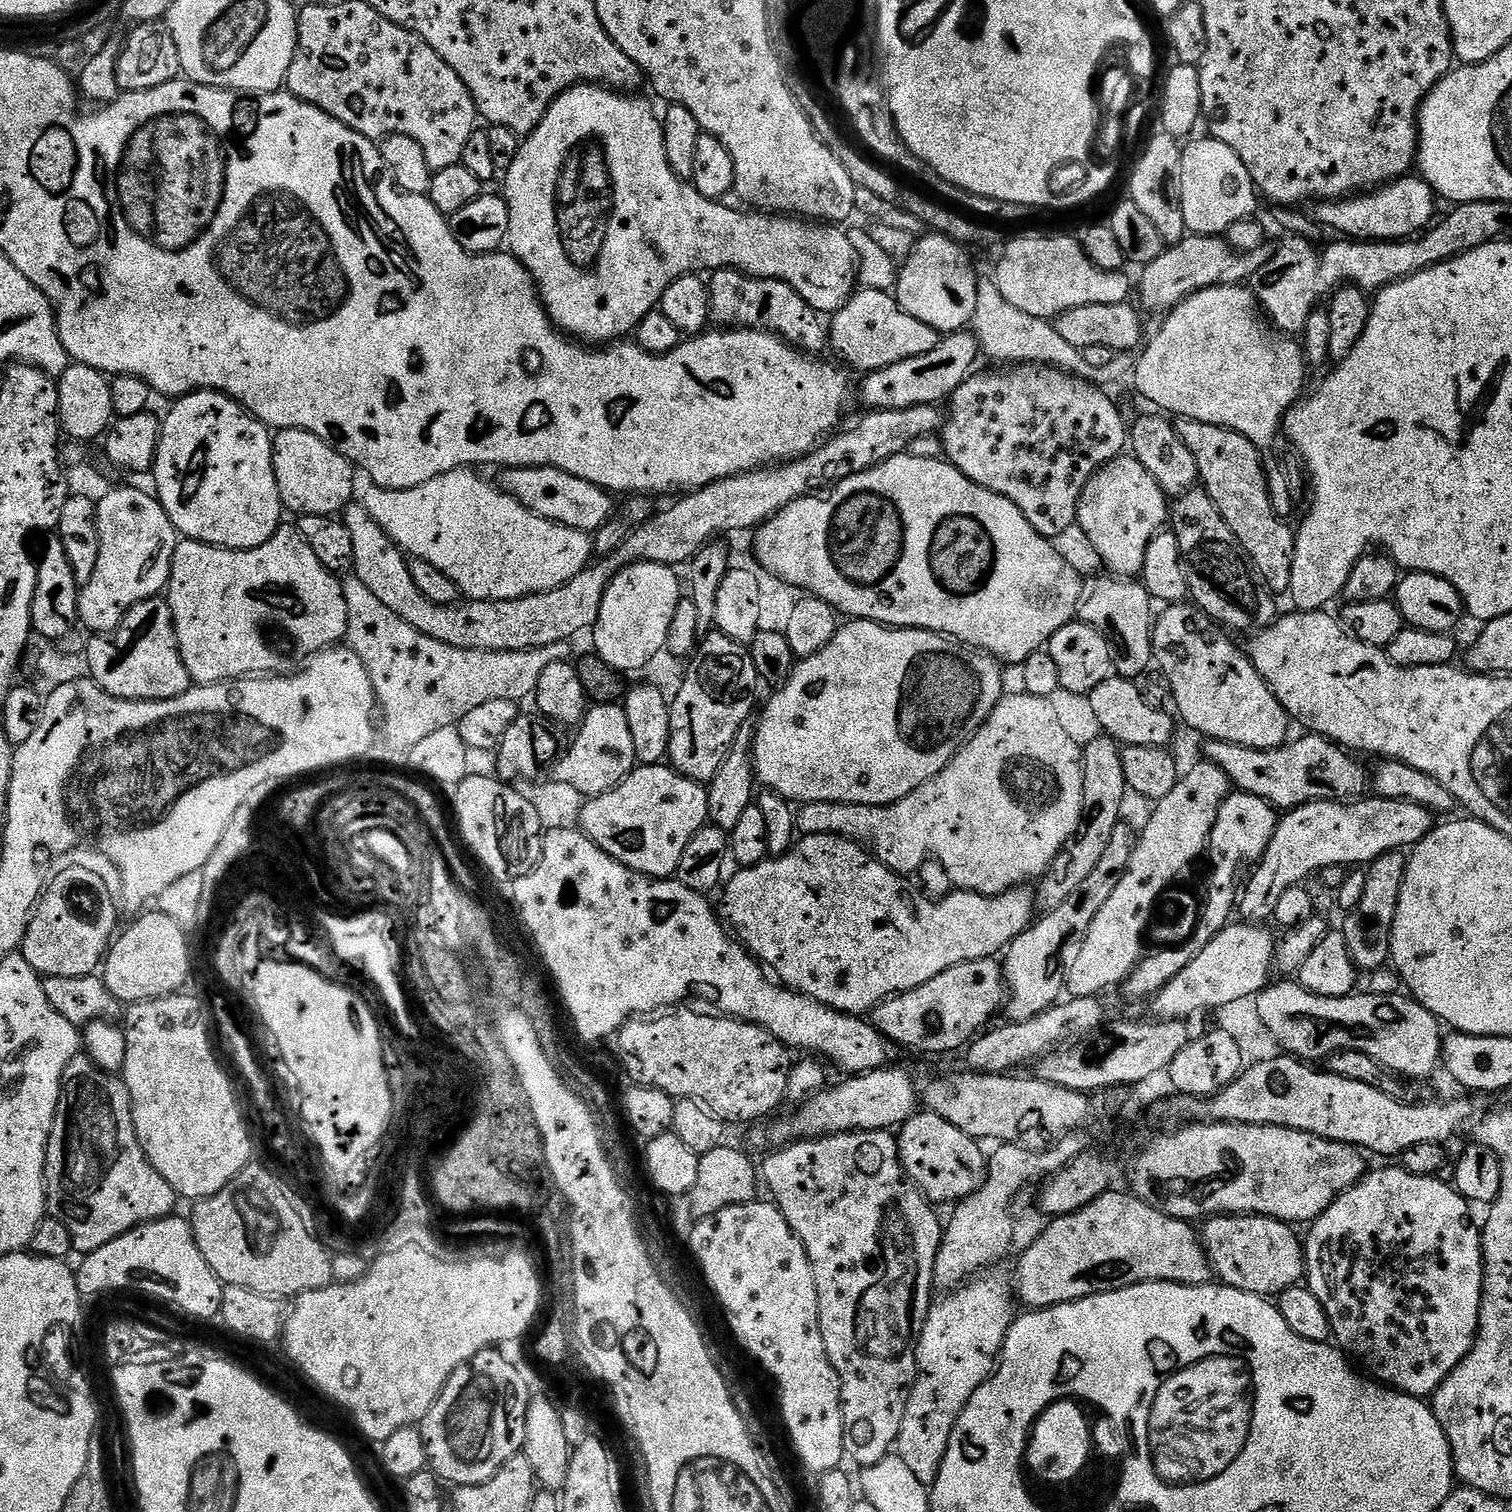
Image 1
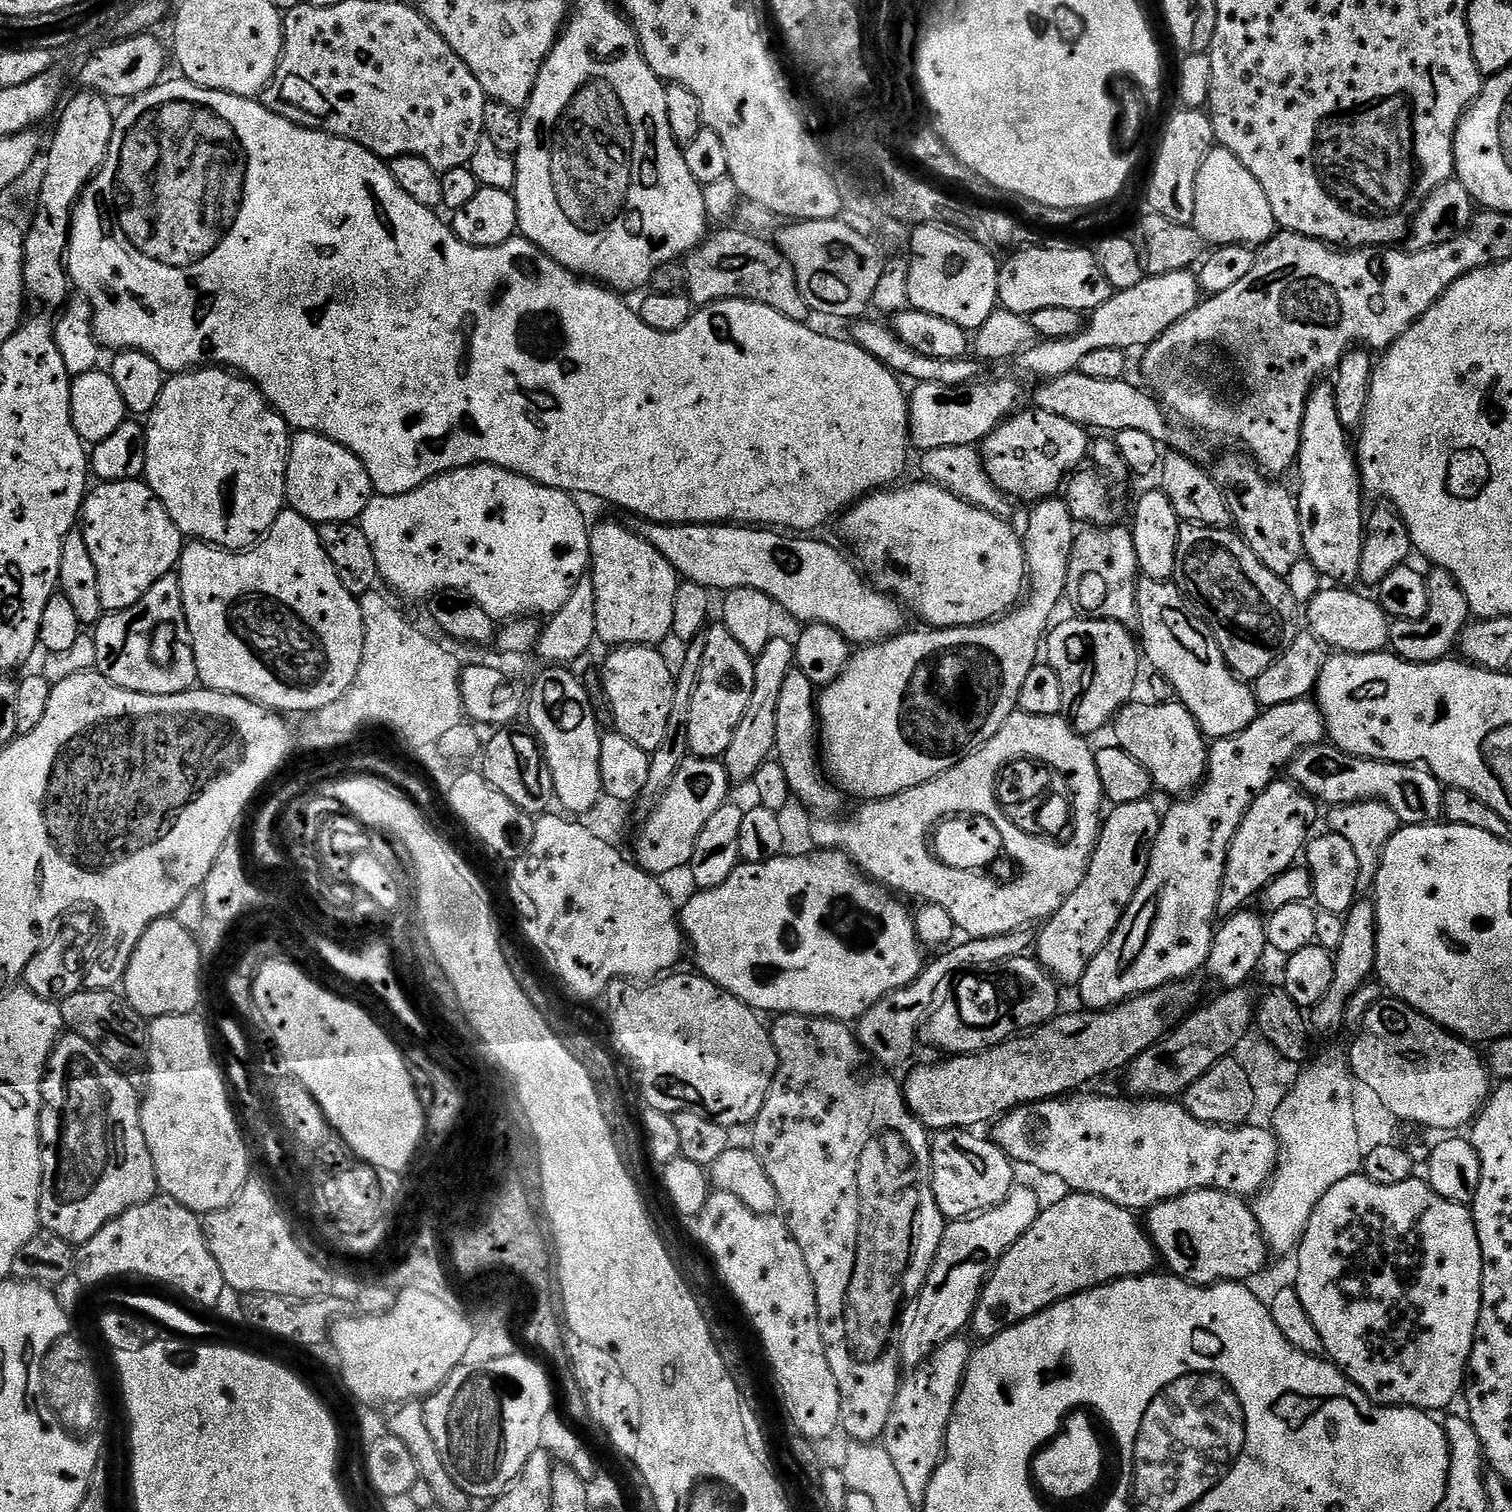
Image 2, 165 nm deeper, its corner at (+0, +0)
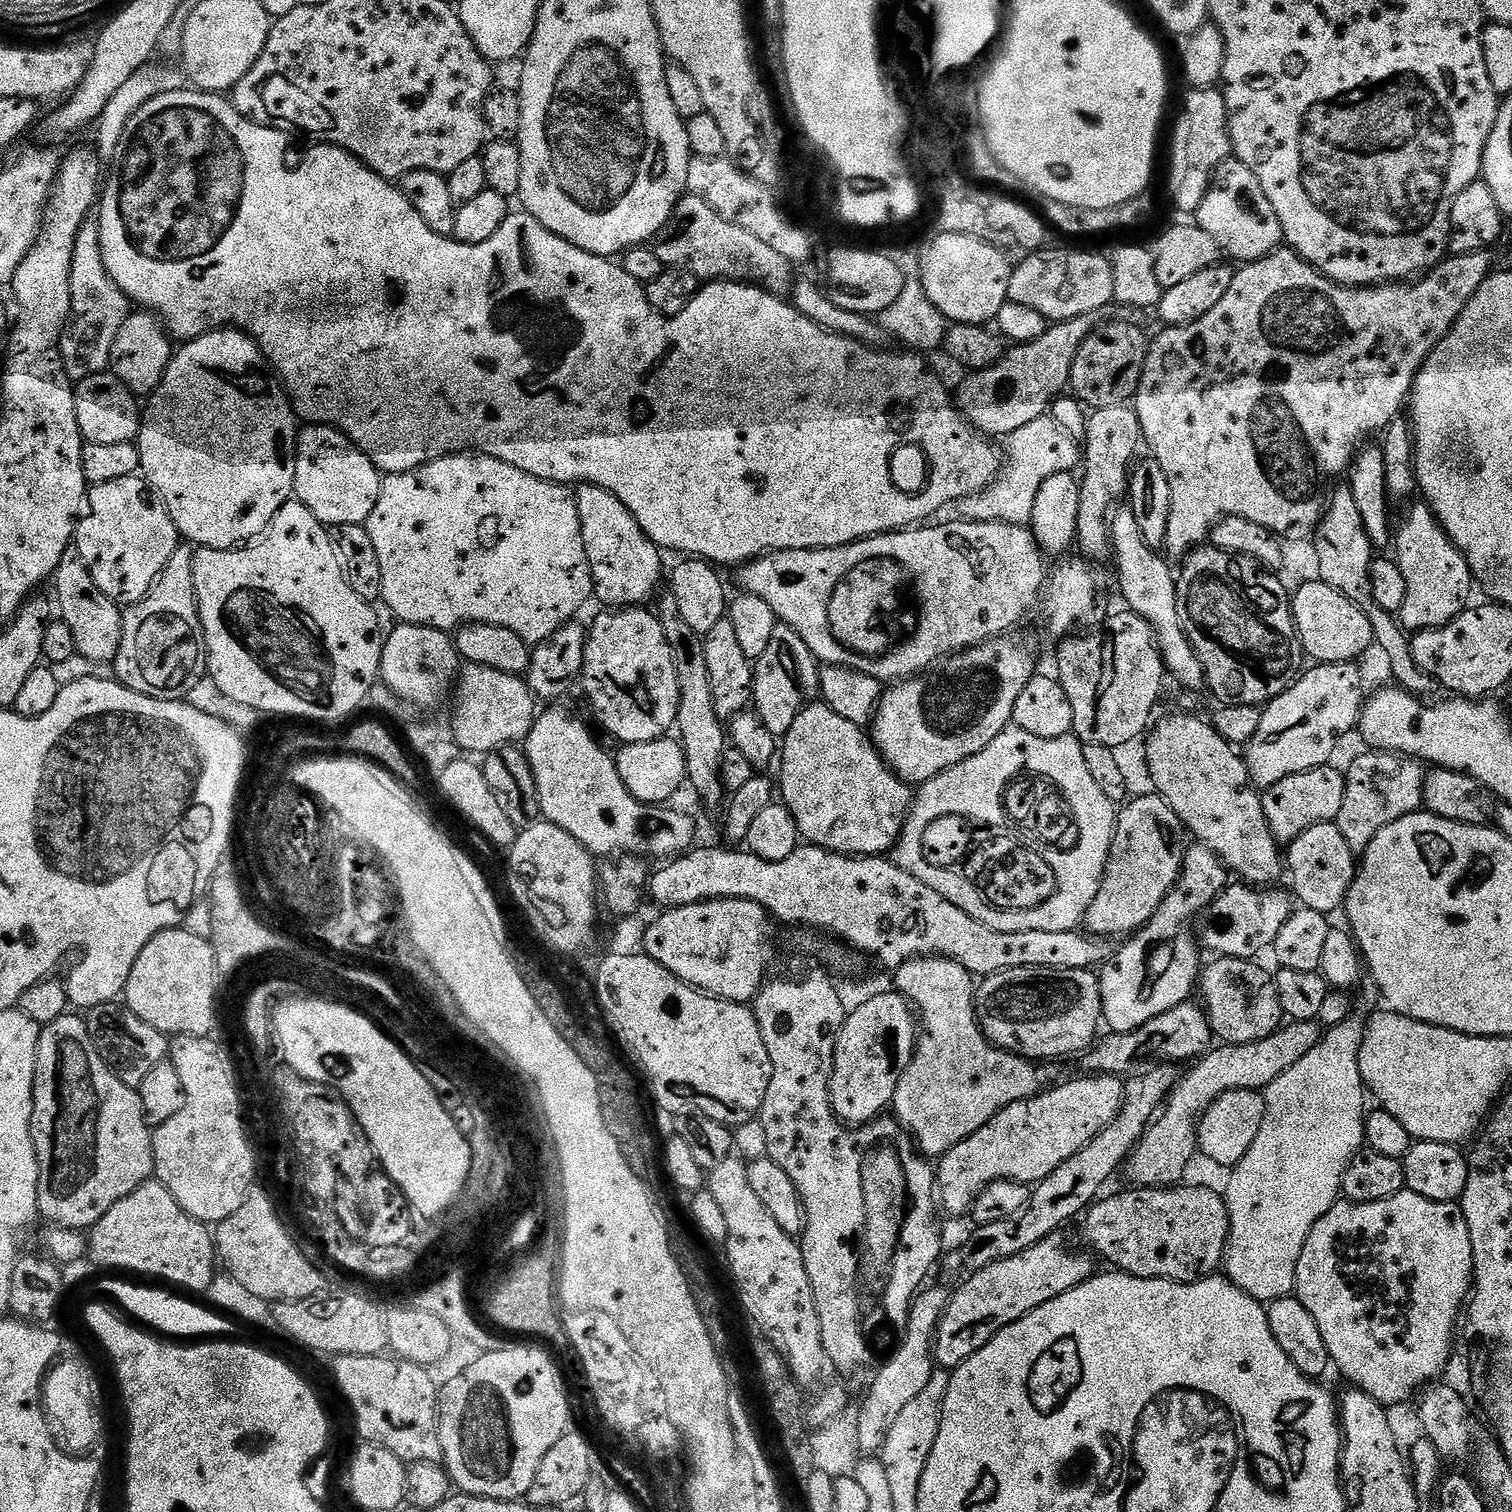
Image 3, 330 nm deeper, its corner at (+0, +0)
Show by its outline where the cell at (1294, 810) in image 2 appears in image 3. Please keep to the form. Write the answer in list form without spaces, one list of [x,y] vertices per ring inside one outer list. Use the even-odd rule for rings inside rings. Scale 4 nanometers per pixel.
[[[1332,767],[1311,768],[1310,771],[1302,774],[1290,774],[1290,778],[1282,778],[1282,782],[1274,782],[1274,786],[1263,789],[1262,799],[1266,822],[1274,834],[1277,844],[1287,846],[1294,838],[1298,838],[1298,834],[1310,830],[1310,826],[1331,824],[1338,818],[1338,812],[1342,807],[1342,800],[1346,793],[1346,780],[1345,773],[1341,769]]]

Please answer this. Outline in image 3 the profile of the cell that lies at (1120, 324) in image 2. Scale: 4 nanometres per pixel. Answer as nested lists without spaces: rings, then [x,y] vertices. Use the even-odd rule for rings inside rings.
[[[1092,316],[1061,320],[1053,323],[1042,338],[1009,347],[991,368],[973,371],[969,375],[972,377],[961,386],[960,396],[958,392],[958,407],[964,419],[989,438],[1006,438],[1014,434],[1014,430],[1030,426],[1030,422],[1045,415],[1056,397],[1069,387],[1074,358],[1093,327]]]

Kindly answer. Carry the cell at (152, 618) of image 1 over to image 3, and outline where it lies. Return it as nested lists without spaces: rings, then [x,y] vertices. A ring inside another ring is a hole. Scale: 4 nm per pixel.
[[[181,546],[174,550],[166,570],[157,578],[156,585],[142,598],[142,602],[125,607],[122,626],[122,646],[118,650],[114,665],[116,679],[143,696],[159,700],[184,700],[194,690],[194,686],[206,676],[208,671],[208,647],[204,645],[204,631],[200,621],[200,611],[194,590],[194,551]]]

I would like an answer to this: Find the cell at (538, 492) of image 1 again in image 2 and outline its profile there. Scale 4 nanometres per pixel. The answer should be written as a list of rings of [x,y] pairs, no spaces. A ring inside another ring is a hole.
[[[648,522],[643,527],[644,540],[685,581],[720,594],[739,588],[762,590],[801,625],[834,626],[852,646],[880,644],[905,631],[906,612],[900,601],[871,583],[847,551],[839,552],[824,540],[793,538],[764,526]]]

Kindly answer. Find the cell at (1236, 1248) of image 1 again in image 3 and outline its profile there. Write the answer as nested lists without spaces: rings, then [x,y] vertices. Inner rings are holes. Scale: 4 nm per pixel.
[[[1133,1187],[1132,1192],[1097,1199],[1079,1221],[1083,1247],[1109,1260],[1113,1269],[1147,1280],[1193,1284],[1213,1275],[1223,1265],[1228,1245],[1228,1205],[1219,1191],[1184,1187]]]

